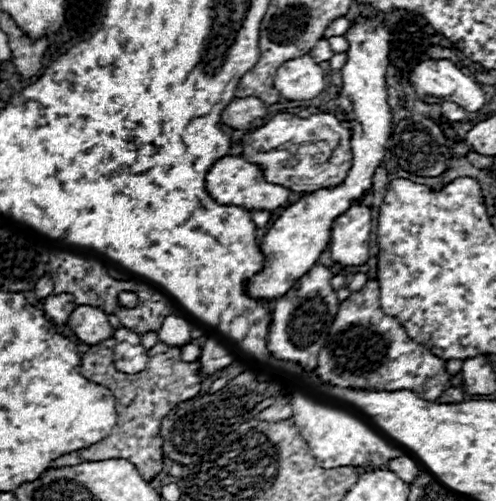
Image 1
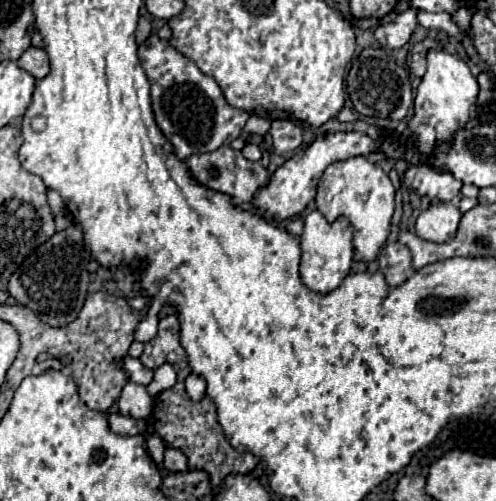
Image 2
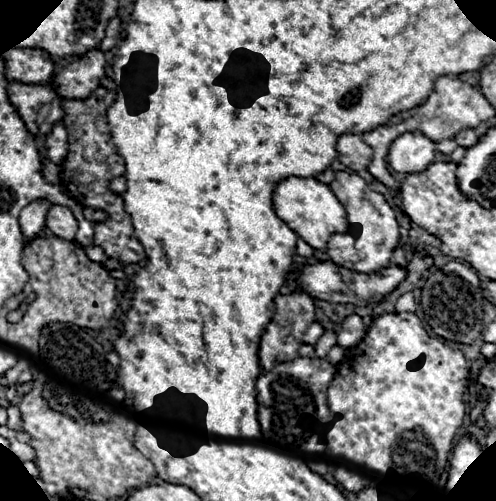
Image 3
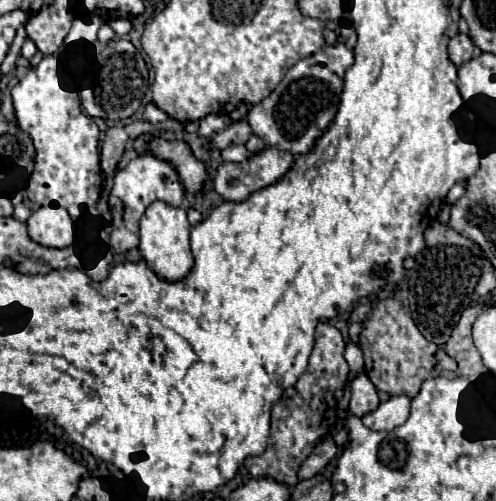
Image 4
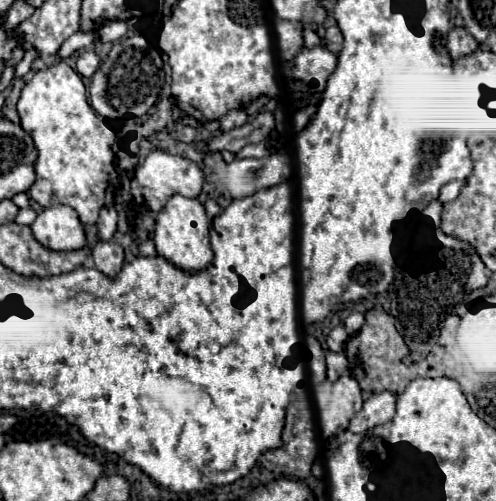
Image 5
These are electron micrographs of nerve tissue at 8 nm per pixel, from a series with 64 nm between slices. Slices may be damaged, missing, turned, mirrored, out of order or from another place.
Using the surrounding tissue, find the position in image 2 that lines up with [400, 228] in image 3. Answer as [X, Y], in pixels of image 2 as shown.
[385, 175]

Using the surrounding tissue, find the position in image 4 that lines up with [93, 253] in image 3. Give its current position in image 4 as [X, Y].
[358, 355]

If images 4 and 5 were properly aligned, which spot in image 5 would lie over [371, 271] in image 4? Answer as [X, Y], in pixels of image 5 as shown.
[353, 273]

